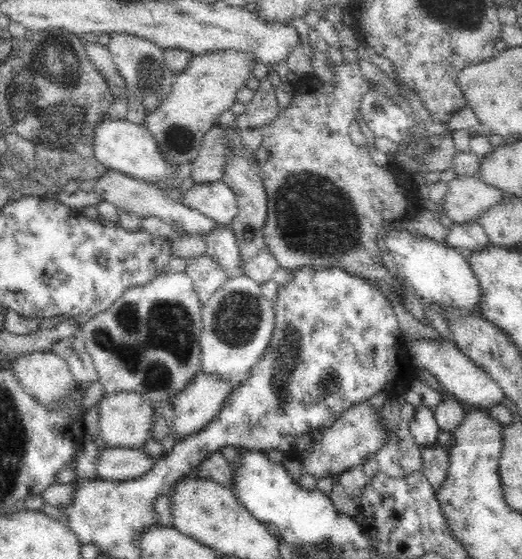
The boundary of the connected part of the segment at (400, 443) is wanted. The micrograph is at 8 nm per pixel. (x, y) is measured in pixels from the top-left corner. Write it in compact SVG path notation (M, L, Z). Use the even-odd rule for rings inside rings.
M405 402L401 421L397 426L397 439L391 440L376 457L380 471L392 480L405 480L413 475L423 474L422 448L417 445L410 430L410 423L415 414L415 406Z

